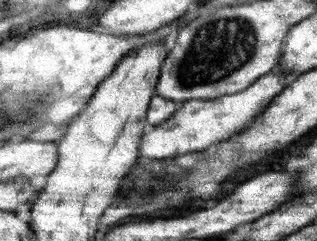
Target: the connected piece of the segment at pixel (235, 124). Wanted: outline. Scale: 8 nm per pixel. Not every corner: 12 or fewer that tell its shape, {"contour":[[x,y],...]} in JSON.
{"contour":[[269,72],[243,92],[183,102],[151,126],[141,156],[205,152],[245,130],[291,82]]}

